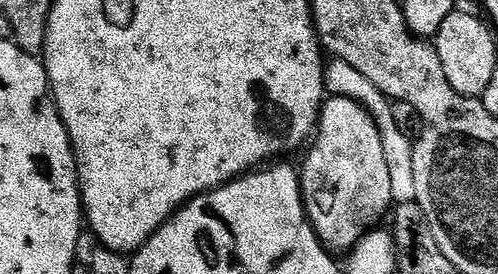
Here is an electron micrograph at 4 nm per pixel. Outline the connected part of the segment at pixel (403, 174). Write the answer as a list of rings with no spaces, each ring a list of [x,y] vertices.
[[[334,57],[326,63],[325,88],[332,96],[348,97],[359,102],[372,114],[380,131],[380,138],[384,148],[384,157],[387,158],[387,170],[390,171],[391,196],[394,203],[410,204],[415,202],[413,144],[408,141],[395,122],[391,112],[391,102],[382,94],[373,82],[368,81],[359,70],[344,62],[343,59]]]

